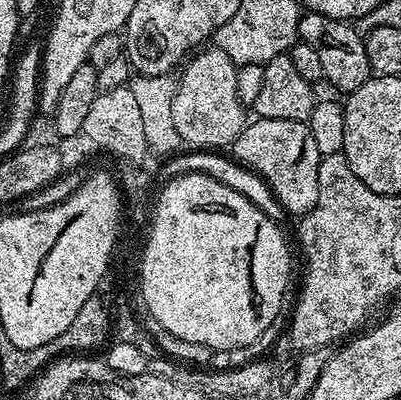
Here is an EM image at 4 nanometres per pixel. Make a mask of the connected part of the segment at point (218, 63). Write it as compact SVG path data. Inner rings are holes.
M218 46L207 47L196 51L182 65L183 73L177 76L173 94L173 126L177 126L180 141L192 149L223 150L226 144L227 147L234 145L249 116L243 113L246 111L241 98L237 98L237 65Z

